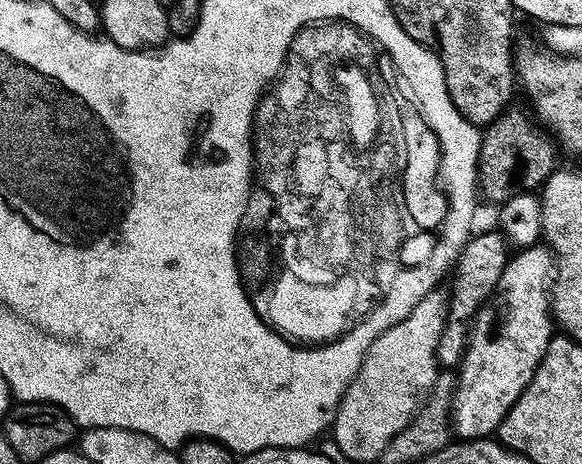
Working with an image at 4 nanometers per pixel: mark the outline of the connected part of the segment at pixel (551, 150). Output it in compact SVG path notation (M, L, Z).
M513 104L504 110L497 120L491 122L484 129L480 139L477 164L478 189L482 197L484 199L486 197L489 201L495 203L495 206L503 205L504 202L518 193L533 192L540 189L557 166L557 162L555 162L557 148L554 141L548 135L546 137L541 131L537 130L526 112L517 106L517 104Z

